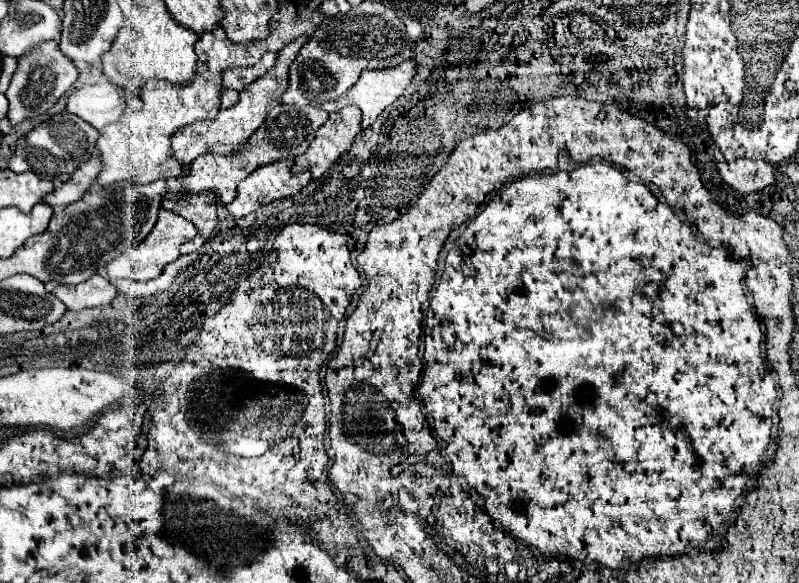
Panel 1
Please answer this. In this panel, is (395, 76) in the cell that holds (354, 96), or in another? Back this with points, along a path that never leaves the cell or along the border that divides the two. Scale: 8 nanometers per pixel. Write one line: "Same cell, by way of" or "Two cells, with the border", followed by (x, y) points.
Same cell, by way of (375, 87)

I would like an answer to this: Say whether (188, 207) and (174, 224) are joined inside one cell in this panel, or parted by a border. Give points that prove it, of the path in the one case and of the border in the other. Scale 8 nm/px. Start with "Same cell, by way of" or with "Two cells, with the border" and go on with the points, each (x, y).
Two cells, with the border (161, 208), (172, 211), (172, 213), (176, 213), (176, 215), (180, 215), (180, 217), (184, 217), (184, 219), (193, 223), (197, 229), (196, 236)

